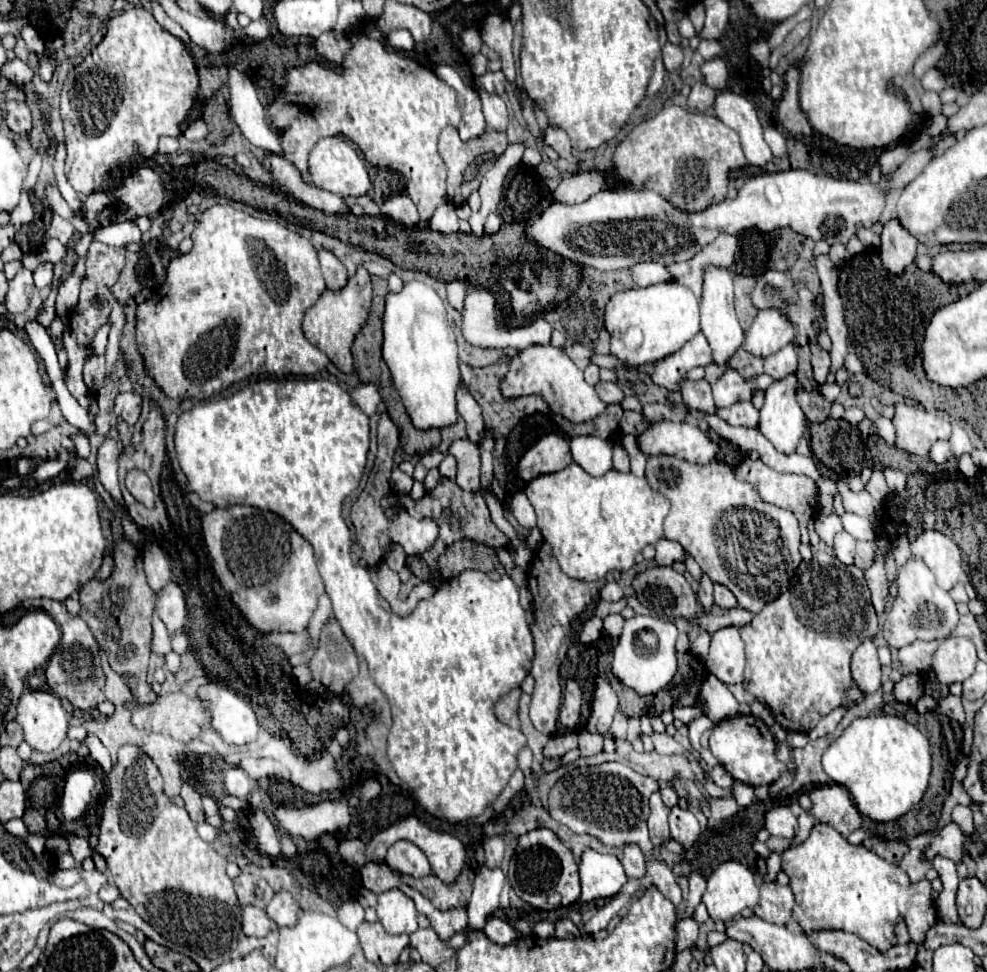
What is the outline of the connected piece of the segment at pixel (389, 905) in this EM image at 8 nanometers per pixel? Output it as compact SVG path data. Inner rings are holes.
M399 888L379 894L377 916L389 934L413 934L417 930L415 904Z

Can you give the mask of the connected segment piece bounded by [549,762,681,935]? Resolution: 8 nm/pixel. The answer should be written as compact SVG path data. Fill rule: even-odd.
M605 762L599 766L585 766L575 768L573 772L565 774L549 794L549 814L557 822L565 824L569 830L577 834L593 834L607 846L623 846L627 842L635 842L641 846L647 858L647 874L641 882L625 884L615 897L601 906L598 912L583 926L579 927L581 933L597 934L606 929L612 917L629 902L629 898L647 886L657 886L675 906L681 902L681 890L675 882L673 872L655 858L653 844L647 832L647 816L649 816L649 796L659 790L657 778L637 774L633 768L621 762Z

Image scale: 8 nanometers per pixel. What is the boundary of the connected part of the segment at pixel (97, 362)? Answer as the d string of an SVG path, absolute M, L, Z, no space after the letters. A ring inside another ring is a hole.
M93 356L83 368L83 382L87 384L91 396L97 396L99 388L103 386L103 374L105 374L105 358Z

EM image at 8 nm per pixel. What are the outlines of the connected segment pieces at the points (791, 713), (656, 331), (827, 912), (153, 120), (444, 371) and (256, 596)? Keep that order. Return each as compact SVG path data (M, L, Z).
M815 554L809 562L801 562L797 574L801 576L799 598L793 598L791 602L791 592L781 594L777 600L765 604L751 624L741 628L741 640L745 642L747 654L741 686L771 710L781 728L787 732L809 732L815 728L819 718L837 708L843 702L843 696L847 696L847 684L851 684L851 654L865 638L873 638L879 626L863 570L857 566L847 566L833 554L827 558Z
M677 282L615 292L603 316L611 336L611 354L629 364L645 364L677 352L699 332L699 302L693 292Z
M815 824L809 838L785 850L781 858L781 868L791 878L789 886L795 894L793 918L805 932L845 930L887 952L893 946L893 926L899 918L907 920L909 934L917 944L939 920L929 880L911 884L899 866L889 864L865 846L849 844L829 824Z
M133 6L111 18L101 44L69 74L61 92L69 184L89 196L103 188L113 170L155 154L161 136L179 136L197 86L191 54L179 38L157 24L149 10Z
M409 282L399 294L387 294L383 316L383 360L391 370L395 390L419 430L445 428L457 422L457 388L461 384L457 342L437 292L423 282Z
M253 506L215 508L203 516L205 544L217 570L221 586L231 594L237 608L247 622L259 632L303 632L317 608L317 600L323 594L321 576L315 566L311 544L299 536L299 532L273 512L263 512Z

